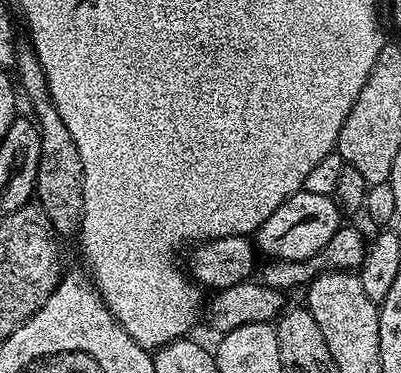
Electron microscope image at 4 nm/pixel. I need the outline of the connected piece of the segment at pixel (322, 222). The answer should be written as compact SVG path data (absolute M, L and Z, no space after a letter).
M297 192L292 198L288 198L272 215L264 218L256 233L256 247L263 257L277 258L279 260L307 260L319 255L338 228L344 224L343 209L334 196L324 194L308 194Z

